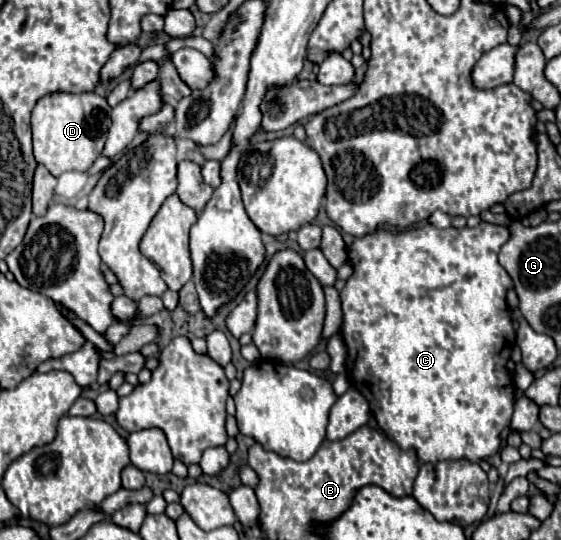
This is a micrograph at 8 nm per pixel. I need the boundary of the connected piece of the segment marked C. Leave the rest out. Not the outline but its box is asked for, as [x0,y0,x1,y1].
[341,222,515,464]

